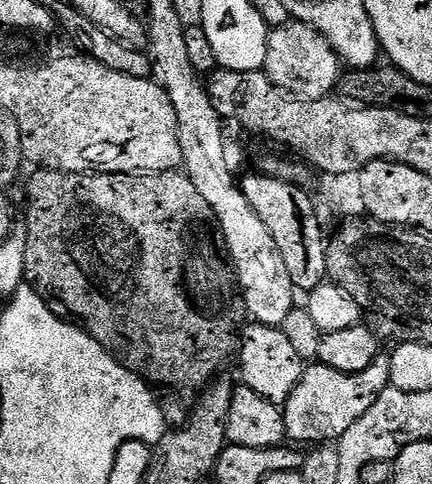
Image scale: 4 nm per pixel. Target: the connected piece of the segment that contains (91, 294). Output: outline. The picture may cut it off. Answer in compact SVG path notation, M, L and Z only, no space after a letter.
M36 169L36 170L33 170L33 171L32 171L32 172L31 172L31 173L32 173L32 174L33 174L33 175L32 175L32 176L30 176L30 177L29 177L29 179L28 179L28 212L26 212L26 213L25 213L25 215L24 215L24 212L23 212L23 215L22 215L22 230L23 230L23 232L24 232L24 236L25 236L25 237L26 237L26 269L25 269L25 270L24 270L24 277L25 277L25 280L27 280L27 282L28 282L28 283L29 283L29 284L30 284L30 286L31 286L31 287L32 287L32 288L34 288L34 289L35 289L35 290L36 290L36 291L37 291L37 292L38 292L38 293L39 293L39 295L40 295L40 296L41 296L41 297L42 297L42 298L43 298L43 299L45 299L45 300L46 300L46 302L47 302L47 303L49 303L49 304L50 304L50 305L51 305L51 306L52 306L52 307L53 307L53 308L56 308L56 309L61 309L61 308L60 308L60 307L64 307L64 311L65 311L65 312L64 312L64 311L63 311L63 314L64 314L64 315L65 315L65 316L67 316L67 318L68 318L68 319L69 319L69 320L72 320L72 321L75 321L75 322L76 322L76 323L77 323L77 324L79 324L79 326L81 326L81 327L83 327L83 328L84 328L84 332L86 332L86 334L88 334L88 335L89 335L89 336L90 336L90 337L94 337L94 341L98 341L98 345L102 345L102 346L103 346L103 347L104 347L104 348L105 348L105 349L106 349L106 350L108 350L108 351L109 351L109 353L111 353L111 354L112 354L112 356L114 356L114 357L115 357L115 359L117 359L117 360L118 360L118 361L119 361L119 363L120 363L120 364L121 364L121 365L123 365L123 366L124 366L124 367L129 367L129 368L130 368L130 369L131 369L131 370L132 370L132 371L135 371L135 372L136 372L136 374L137 374L137 375L139 375L139 376L140 376L140 378L141 378L141 379L143 379L143 380L145 380L145 381L147 381L147 382L148 382L148 383L149 383L149 384L152 384L152 385L157 385L157 384L156 384L156 383L161 383L161 385L162 385L162 386L164 386L164 389L172 389L172 388L168 388L168 387L196 387L196 388L195 388L195 389L203 389L203 388L205 388L205 387L207 387L207 386L208 386L208 384L209 384L209 383L211 383L211 382L212 382L212 380L213 380L213 379L215 379L215 378L217 378L217 376L219 376L219 375L220 375L220 374L221 374L221 371L220 371L220 366L222 366L222 365L223 365L223 363L224 363L224 362L226 362L226 361L227 361L227 359L228 359L228 358L230 358L230 357L231 357L231 355L232 355L232 358L233 358L233 355L234 355L234 352L235 352L235 351L236 351L236 350L237 350L237 347L238 347L238 336L239 336L239 334L240 334L240 332L241 332L241 330L242 330L242 328L243 328L243 327L244 327L244 326L245 326L245 323L246 323L246 308L245 308L245 306L244 306L244 293L243 293L243 291L241 291L241 290L240 290L240 282L238 282L238 281L237 281L237 279L236 279L236 272L235 272L235 271L233 271L233 270L232 270L232 264L231 264L231 262L229 262L229 260L228 260L228 259L227 259L227 258L225 258L225 256L224 256L224 255L223 255L223 254L222 254L222 252L223 252L223 251L224 251L224 250L225 250L225 246L224 246L224 239L223 239L223 237L221 237L221 236L220 236L220 233L219 233L219 230L220 230L220 226L219 226L219 225L218 225L218 221L217 221L217 220L216 220L216 218L215 218L215 217L214 217L214 209L210 209L210 205L206 205L206 201L205 201L205 200L204 200L204 199L203 199L203 198L202 198L202 193L198 193L198 189L194 189L194 181L190 181L190 177L189 177L189 176L188 176L188 175L185 175L185 174L184 174L184 172L183 172L183 170L180 170L180 169L177 169L177 170L175 170L175 171L154 171L154 172L151 172L151 173L137 173L137 174L135 174L135 175L98 175L98 174L95 174L95 173L89 173L89 174L86 174L86 175L83 175L83 174L82 174L82 173L70 173L70 172L69 172L69 171L50 171L50 170L47 170L47 169Z

